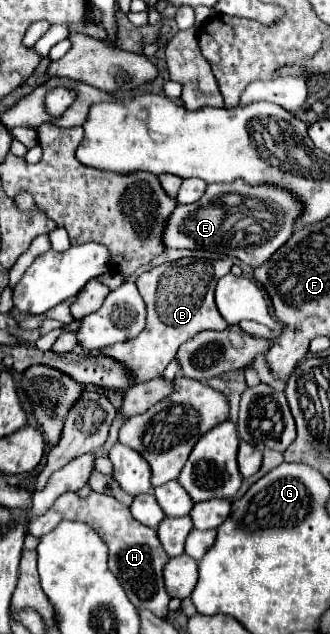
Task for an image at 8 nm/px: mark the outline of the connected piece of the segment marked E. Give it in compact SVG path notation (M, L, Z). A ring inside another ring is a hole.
M245 181L207 185L197 203L175 207L163 231L163 245L175 249L221 251L251 267L259 267L293 235L299 209L303 209L303 205L299 205L291 193L275 189L275 185L247 185Z

